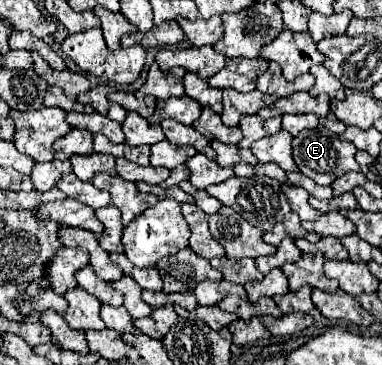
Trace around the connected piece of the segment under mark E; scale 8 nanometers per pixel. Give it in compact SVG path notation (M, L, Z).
M325 127L317 129L305 129L293 139L293 159L299 167L299 171L307 177L311 177L317 185L331 185L337 177L349 173L349 171L359 171L359 165L355 161L355 151L357 147L349 141L339 139L333 131Z

